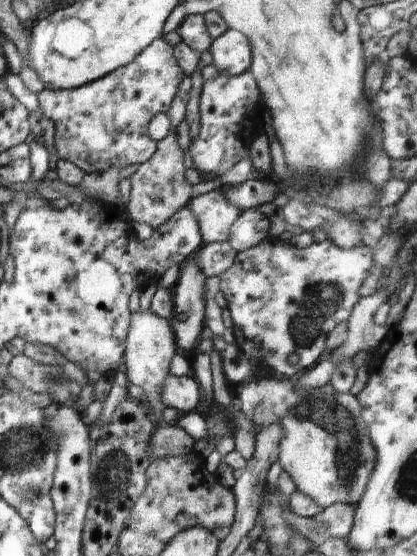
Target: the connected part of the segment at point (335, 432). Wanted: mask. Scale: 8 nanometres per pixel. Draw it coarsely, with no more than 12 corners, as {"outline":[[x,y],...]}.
{"outline":[[249,381],[253,427],[323,509],[356,505],[376,461],[357,396]]}

